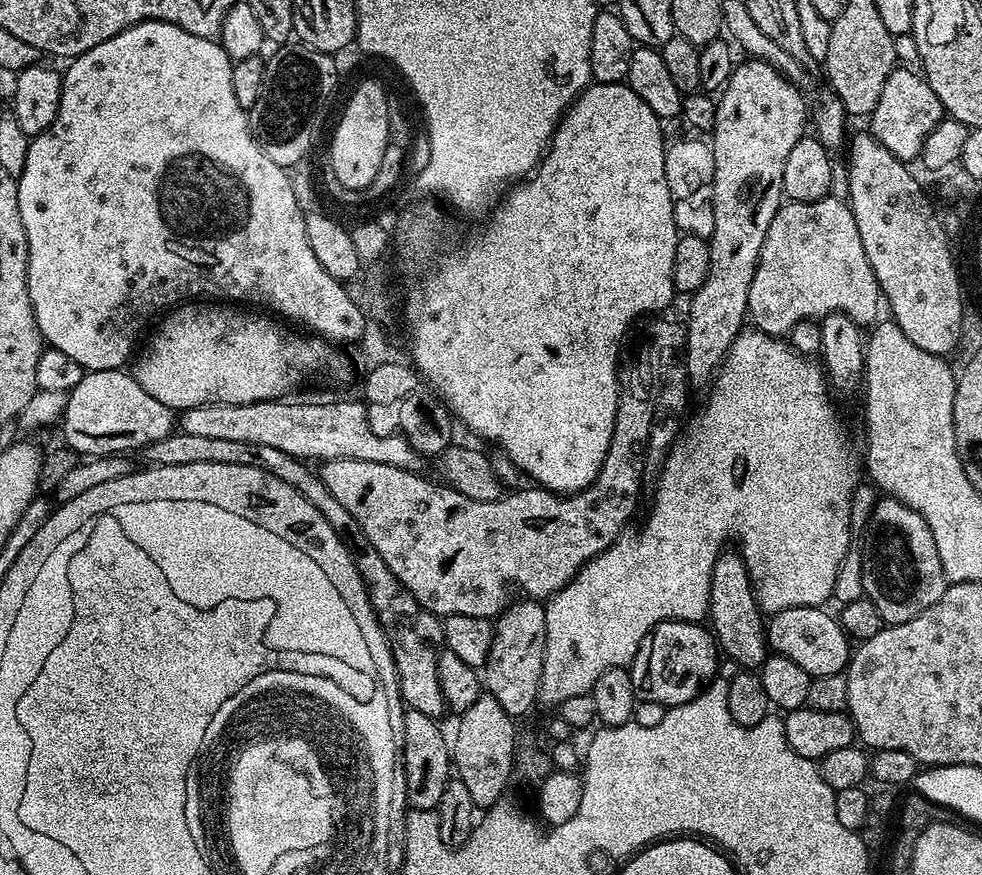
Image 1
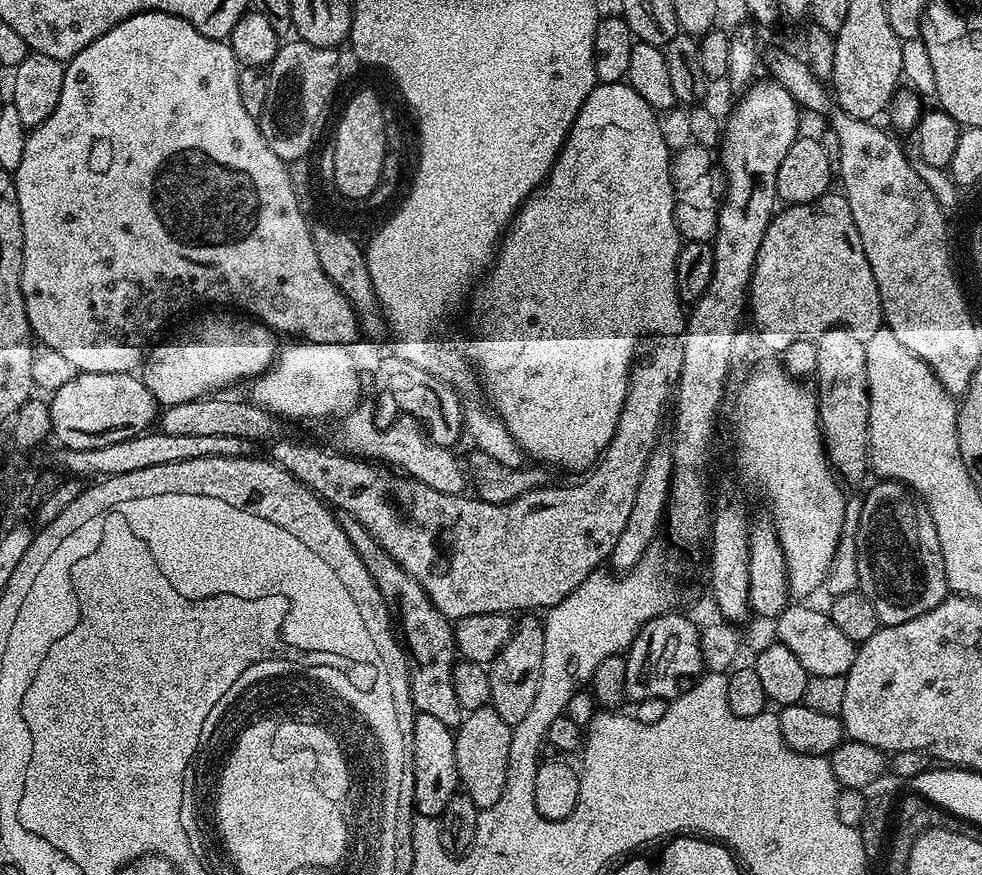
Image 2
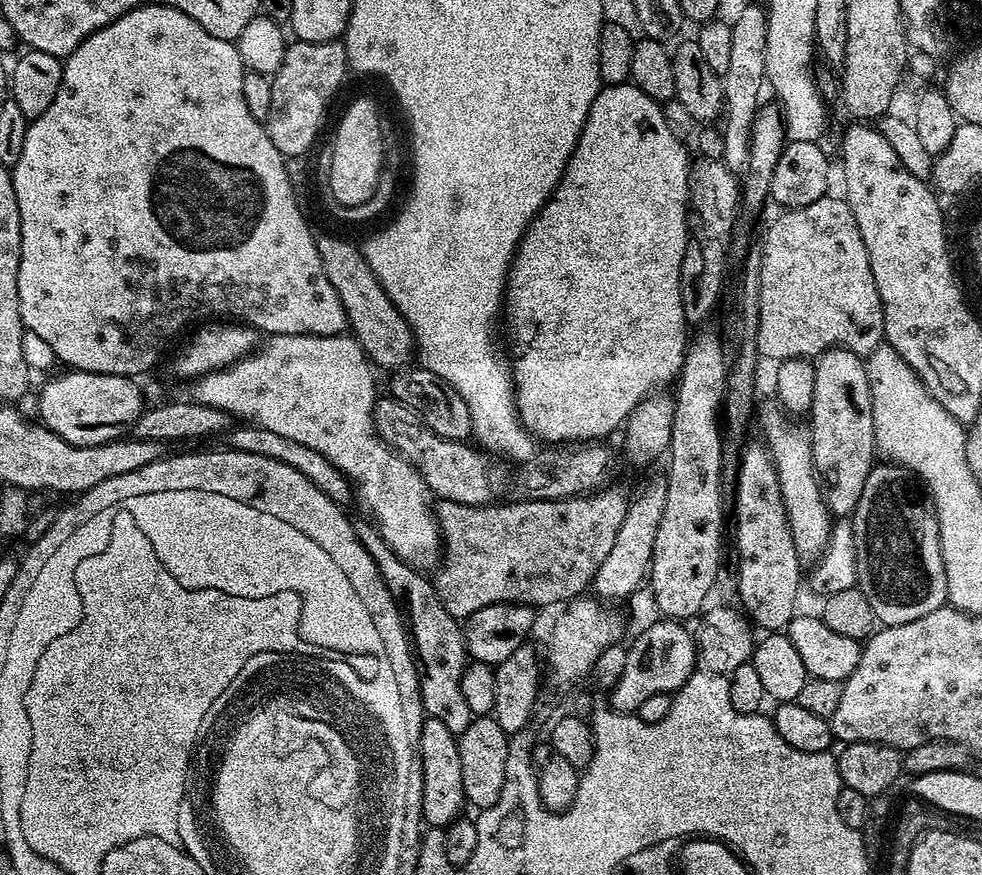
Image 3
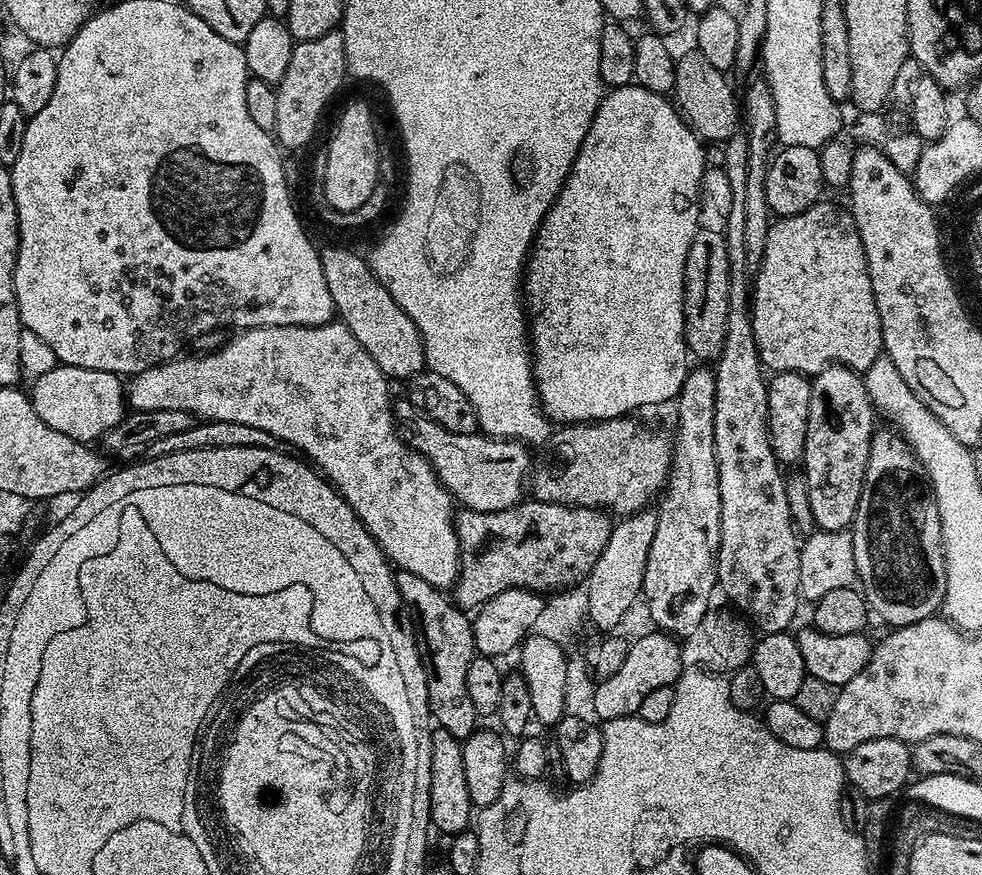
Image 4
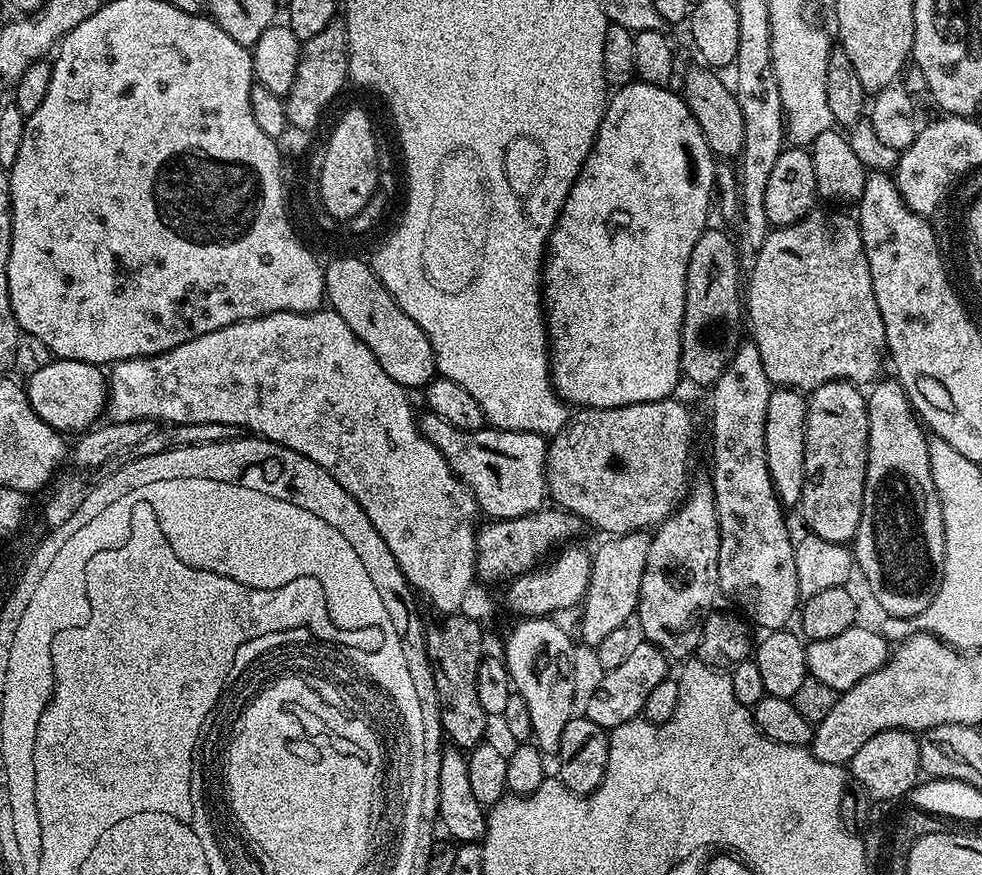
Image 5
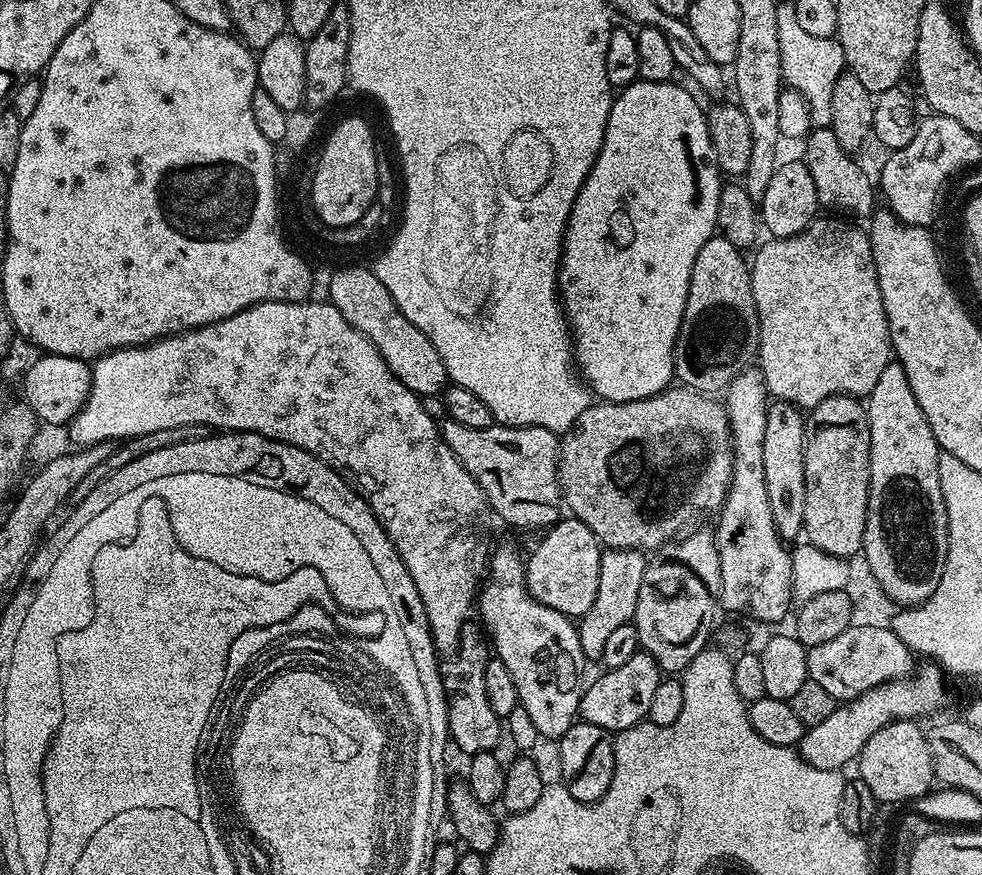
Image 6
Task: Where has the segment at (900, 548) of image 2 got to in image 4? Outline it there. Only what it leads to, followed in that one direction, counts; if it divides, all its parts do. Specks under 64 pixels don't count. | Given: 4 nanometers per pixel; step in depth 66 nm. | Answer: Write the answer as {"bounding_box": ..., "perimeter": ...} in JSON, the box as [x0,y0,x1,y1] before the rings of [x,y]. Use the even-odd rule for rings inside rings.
{"bounding_box":[850,430,946,628],"perimeter":[[[895,430],[873,431],[872,453],[866,466],[866,478],[862,482],[862,498],[858,498],[858,510],[850,531],[853,538],[854,566],[859,587],[868,601],[869,609],[876,612],[892,628],[901,628],[941,611],[946,594],[946,566],[944,565],[944,539],[940,533],[940,515],[928,473],[912,449],[904,443],[904,437]]]}

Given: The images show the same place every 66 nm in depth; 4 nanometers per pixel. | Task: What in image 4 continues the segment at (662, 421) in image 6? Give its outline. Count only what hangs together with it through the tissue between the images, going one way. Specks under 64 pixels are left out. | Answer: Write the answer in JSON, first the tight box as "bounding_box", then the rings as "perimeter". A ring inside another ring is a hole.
{"bounding_box":[530,416,673,518],"perimeter":[[[619,416],[618,418],[610,418],[609,420],[597,420],[587,424],[566,424],[557,427],[555,431],[553,431],[552,437],[537,451],[540,453],[538,453],[537,456],[535,453],[534,463],[530,468],[531,495],[535,497],[535,499],[541,500],[543,504],[571,504],[574,508],[599,508],[601,510],[607,510],[609,513],[615,514],[620,518],[630,516],[633,512],[643,512],[651,505],[648,503],[650,503],[652,499],[655,501],[657,497],[661,495],[662,489],[668,483],[668,472],[672,468],[673,443],[673,437],[669,435],[669,433],[667,436],[666,433],[659,432],[658,429],[651,428],[648,424],[635,424],[632,418],[628,416]]]}

